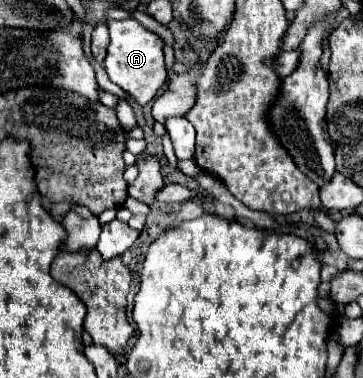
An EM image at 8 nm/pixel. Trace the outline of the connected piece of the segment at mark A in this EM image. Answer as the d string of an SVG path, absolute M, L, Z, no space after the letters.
M136 19L108 21L108 31L110 31L110 45L104 59L104 69L110 81L122 87L126 93L130 93L140 105L146 105L168 79L168 73L164 67L162 39L156 33L142 27Z

